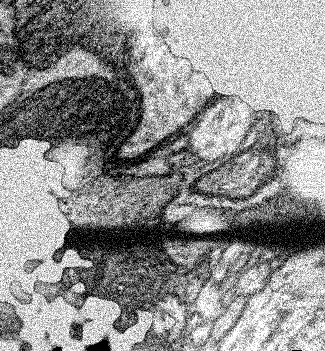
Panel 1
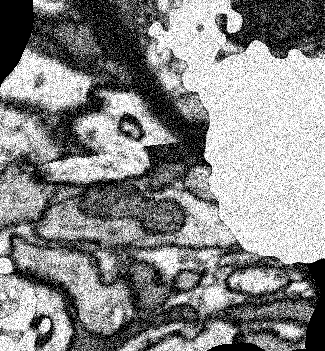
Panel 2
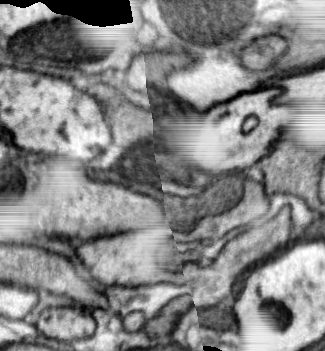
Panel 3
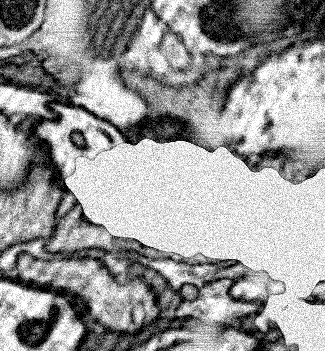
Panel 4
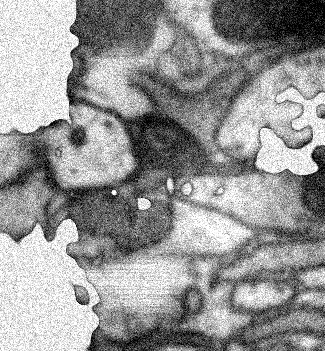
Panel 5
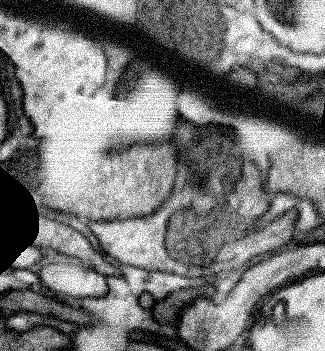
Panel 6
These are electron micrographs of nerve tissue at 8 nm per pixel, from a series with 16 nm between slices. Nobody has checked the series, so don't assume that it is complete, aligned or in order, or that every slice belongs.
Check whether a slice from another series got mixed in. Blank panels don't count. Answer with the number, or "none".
1

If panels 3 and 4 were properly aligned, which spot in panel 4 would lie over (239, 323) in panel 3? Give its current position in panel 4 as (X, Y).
(77, 345)

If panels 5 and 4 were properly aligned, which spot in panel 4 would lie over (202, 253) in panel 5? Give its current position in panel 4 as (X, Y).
(202, 262)

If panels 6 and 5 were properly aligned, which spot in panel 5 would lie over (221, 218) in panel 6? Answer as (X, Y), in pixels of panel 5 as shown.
(114, 210)

